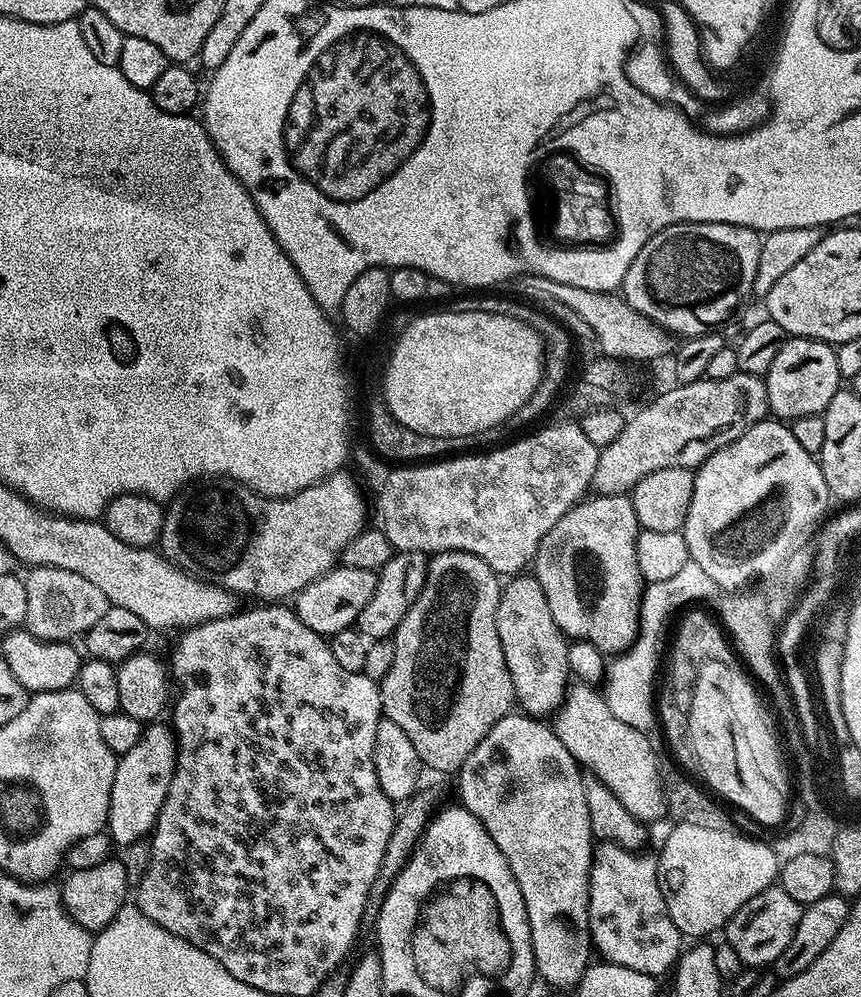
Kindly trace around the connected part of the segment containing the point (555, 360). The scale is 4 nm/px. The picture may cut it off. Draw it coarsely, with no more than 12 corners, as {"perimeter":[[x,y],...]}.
{"perimeter":[[464,294],[454,312],[478,310],[518,318],[544,339],[538,390],[515,412],[524,428],[561,395],[572,336],[531,303],[496,294]]}

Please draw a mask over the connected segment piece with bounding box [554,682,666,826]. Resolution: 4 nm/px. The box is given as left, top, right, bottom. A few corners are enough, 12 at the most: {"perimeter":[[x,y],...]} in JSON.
{"perimeter":[[576,682],[556,737],[645,826],[665,819],[658,752]]}

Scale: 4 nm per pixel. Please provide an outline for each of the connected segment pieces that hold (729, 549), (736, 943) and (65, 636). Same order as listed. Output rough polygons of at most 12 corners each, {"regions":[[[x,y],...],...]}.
{"regions":[[[775,418],[695,469],[688,555],[728,590],[779,569],[830,505]],[[781,886],[730,917],[741,965],[775,965],[804,908]],[[32,568],[27,631],[75,641],[110,607],[79,574]]]}

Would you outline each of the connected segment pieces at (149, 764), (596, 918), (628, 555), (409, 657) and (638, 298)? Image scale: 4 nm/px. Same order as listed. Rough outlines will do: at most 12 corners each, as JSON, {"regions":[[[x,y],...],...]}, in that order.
{"regions":[[[147,725],[119,757],[106,831],[113,845],[156,826],[176,769],[176,734]],[[595,845],[588,933],[601,961],[660,978],[682,937],[657,857]],[[627,495],[542,538],[534,575],[565,637],[619,654],[640,629]],[[437,552],[391,637],[383,719],[459,773],[513,711],[501,577]],[[687,223],[638,250],[622,299],[673,337],[752,296],[753,228]]]}

